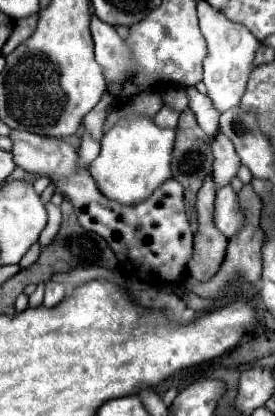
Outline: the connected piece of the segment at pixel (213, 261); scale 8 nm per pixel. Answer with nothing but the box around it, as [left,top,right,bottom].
[187,176,227,280]

